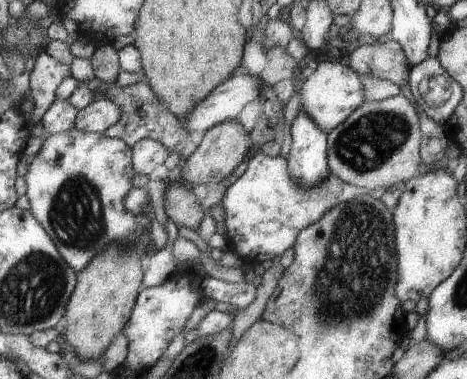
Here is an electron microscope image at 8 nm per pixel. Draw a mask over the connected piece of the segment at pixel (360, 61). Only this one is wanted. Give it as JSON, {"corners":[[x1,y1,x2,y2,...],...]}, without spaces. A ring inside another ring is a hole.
{"corners":[[394,40,361,45,349,53,347,65,353,72,373,75,399,86,405,83,409,64,401,52,401,47]]}

